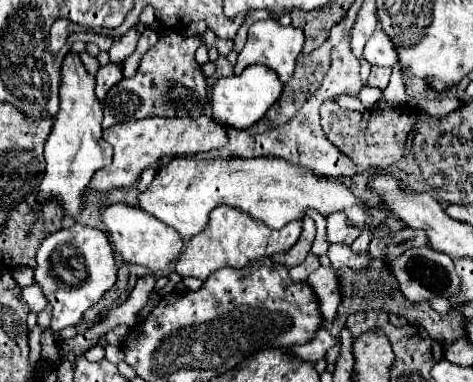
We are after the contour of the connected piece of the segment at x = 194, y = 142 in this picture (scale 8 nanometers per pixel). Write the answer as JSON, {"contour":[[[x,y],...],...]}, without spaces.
{"contour":[[[210,116],[200,118],[144,118],[136,122],[116,124],[102,132],[104,140],[114,148],[114,162],[94,174],[90,180],[90,190],[108,192],[116,188],[130,188],[134,180],[142,174],[146,166],[164,156],[192,156],[200,152],[210,152],[226,144],[226,126],[216,124]]]}

